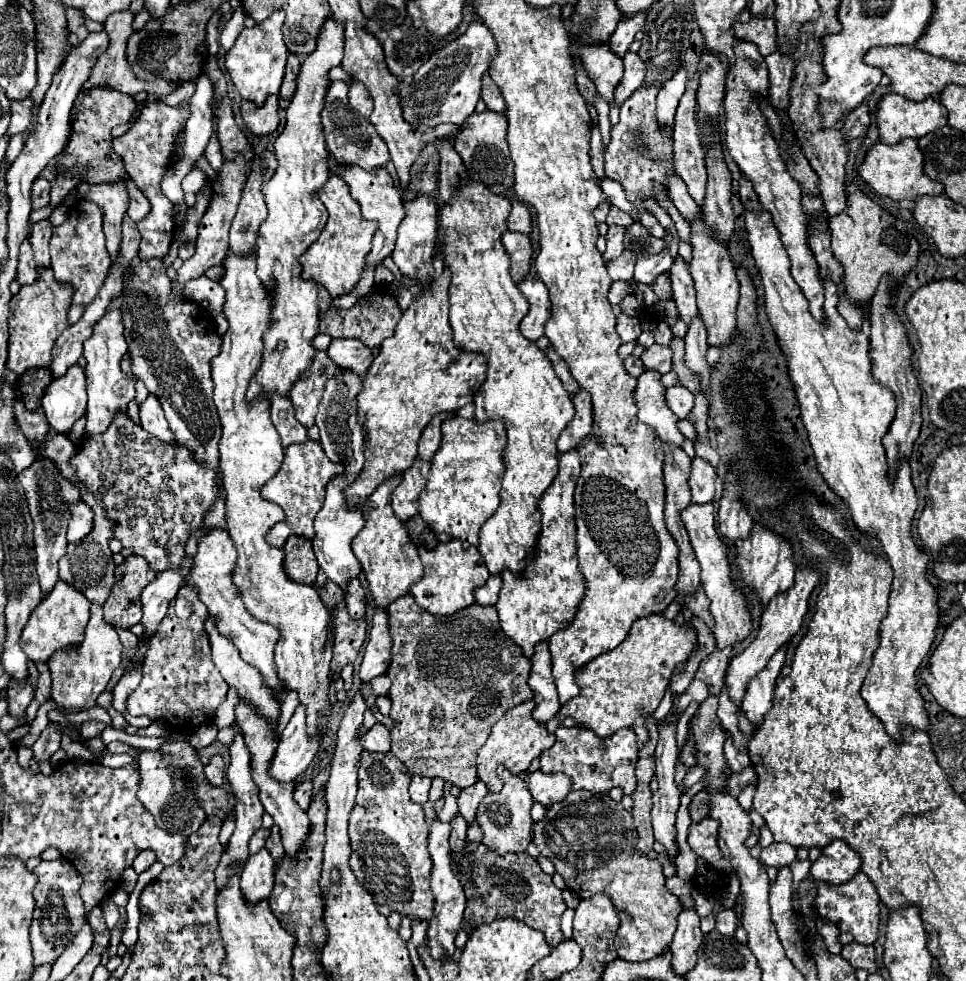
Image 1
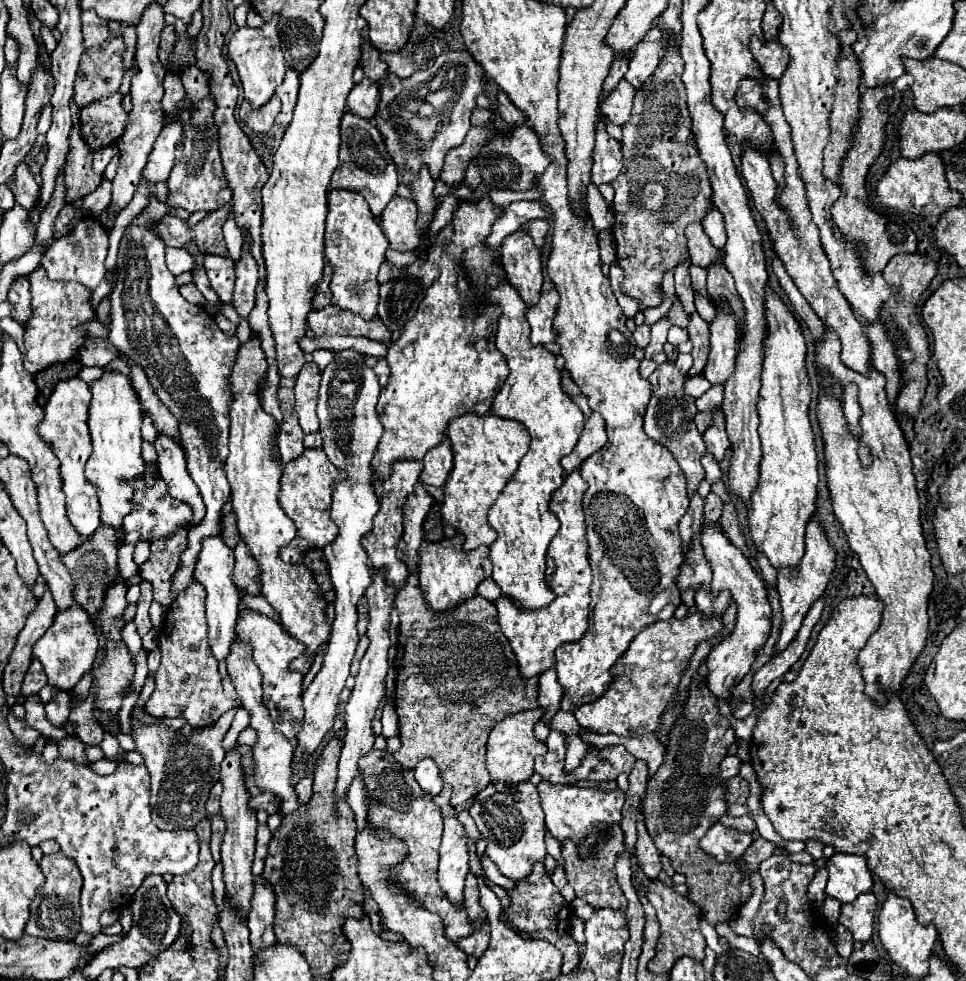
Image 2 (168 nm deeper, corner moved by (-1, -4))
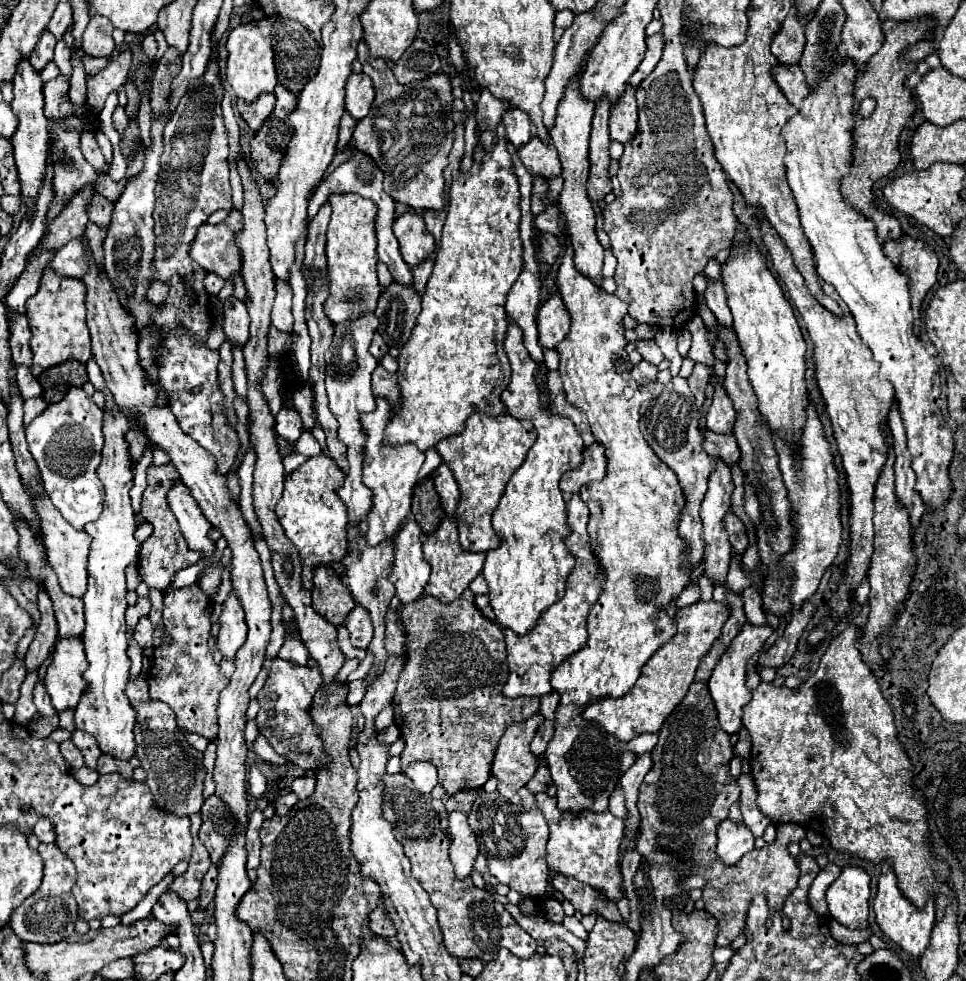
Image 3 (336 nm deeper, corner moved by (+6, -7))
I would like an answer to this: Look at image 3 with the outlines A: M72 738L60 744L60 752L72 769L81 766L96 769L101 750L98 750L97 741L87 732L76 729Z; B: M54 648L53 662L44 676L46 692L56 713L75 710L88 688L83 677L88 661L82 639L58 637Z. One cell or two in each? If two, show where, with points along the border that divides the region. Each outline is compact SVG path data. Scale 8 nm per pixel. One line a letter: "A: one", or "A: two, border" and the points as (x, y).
A: two, border (70, 739), (80, 752), (84, 764)
B: one

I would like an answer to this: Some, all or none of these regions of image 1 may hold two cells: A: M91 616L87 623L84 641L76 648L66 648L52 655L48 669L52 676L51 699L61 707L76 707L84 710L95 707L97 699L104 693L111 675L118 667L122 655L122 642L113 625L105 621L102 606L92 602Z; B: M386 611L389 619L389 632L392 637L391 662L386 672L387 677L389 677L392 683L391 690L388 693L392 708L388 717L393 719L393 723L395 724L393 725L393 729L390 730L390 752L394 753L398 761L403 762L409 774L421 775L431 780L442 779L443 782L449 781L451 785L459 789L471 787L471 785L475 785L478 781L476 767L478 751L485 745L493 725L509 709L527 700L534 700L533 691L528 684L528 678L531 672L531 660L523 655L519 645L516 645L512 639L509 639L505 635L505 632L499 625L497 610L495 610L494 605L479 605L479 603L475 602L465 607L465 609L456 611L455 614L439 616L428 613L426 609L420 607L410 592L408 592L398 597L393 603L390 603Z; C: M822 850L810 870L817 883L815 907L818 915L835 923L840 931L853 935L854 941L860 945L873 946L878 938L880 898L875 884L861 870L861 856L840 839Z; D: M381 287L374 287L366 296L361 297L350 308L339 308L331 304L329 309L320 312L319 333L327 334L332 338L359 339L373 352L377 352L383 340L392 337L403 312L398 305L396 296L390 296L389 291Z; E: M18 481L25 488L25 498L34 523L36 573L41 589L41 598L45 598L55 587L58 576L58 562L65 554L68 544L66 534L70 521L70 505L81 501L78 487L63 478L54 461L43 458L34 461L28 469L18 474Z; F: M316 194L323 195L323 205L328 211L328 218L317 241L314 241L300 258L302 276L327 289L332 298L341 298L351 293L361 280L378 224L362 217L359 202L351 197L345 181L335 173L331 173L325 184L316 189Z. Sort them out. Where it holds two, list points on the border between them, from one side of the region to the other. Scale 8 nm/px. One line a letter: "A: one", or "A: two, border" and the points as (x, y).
A: one
B: one
C: two, border (861, 871), (858, 871), (849, 880), (841, 884), (831, 884), (815, 880)
D: one
E: one
F: one

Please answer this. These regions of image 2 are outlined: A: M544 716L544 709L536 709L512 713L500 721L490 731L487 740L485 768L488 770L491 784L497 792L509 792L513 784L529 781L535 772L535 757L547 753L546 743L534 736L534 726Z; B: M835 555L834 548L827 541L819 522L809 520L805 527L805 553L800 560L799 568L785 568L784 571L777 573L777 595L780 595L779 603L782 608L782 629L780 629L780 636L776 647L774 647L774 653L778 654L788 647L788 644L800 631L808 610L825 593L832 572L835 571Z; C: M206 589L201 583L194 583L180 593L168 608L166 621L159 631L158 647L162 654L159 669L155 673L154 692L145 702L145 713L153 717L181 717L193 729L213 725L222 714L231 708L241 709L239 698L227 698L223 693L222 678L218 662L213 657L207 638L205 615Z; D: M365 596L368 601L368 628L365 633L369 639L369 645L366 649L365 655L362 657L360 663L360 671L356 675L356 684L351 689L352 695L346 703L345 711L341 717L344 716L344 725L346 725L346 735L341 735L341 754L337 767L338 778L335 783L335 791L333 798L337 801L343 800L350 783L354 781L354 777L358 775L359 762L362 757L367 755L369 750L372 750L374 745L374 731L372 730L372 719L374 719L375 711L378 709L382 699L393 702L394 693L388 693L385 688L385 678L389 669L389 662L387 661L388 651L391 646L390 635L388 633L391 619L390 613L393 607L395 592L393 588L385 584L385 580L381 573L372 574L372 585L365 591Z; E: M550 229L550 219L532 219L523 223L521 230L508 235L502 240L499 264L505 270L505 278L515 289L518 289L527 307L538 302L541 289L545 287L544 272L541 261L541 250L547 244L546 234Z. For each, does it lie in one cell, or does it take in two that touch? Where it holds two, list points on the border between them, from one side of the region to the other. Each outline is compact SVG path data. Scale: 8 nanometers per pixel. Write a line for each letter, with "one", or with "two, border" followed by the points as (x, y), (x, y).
A: one
B: one
C: one
D: one
E: two, border (520, 231), (525, 232), (540, 250)

